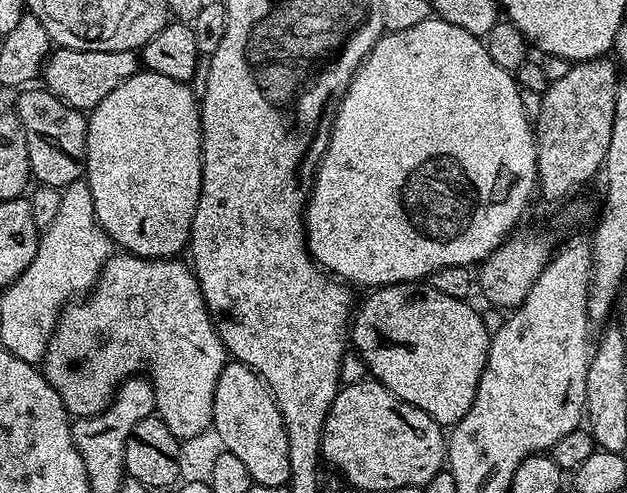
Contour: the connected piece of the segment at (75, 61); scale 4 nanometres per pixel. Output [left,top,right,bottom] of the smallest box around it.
[42,48,138,111]

